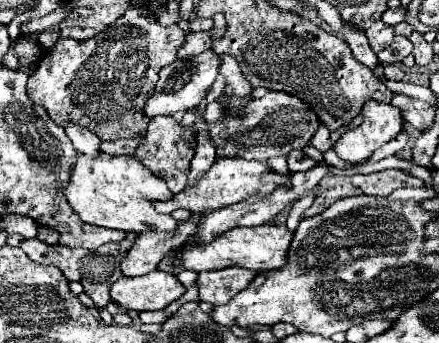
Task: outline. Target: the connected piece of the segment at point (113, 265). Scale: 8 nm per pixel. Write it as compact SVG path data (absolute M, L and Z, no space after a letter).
M129 233L127 239L121 241L121 243L107 243L107 245L101 245L99 249L95 249L95 251L89 251L89 249L83 249L83 247L71 249L71 247L63 247L63 245L47 245L47 243L39 241L37 237L33 237L33 239L21 241L19 247L35 263L55 265L55 267L59 267L63 271L63 275L67 277L67 281L79 281L85 287L85 293L93 299L95 307L97 309L105 309L109 305L109 301L111 301L109 299L109 289L121 277L121 267L119 267L121 259L131 249L133 241L135 241L135 233Z

